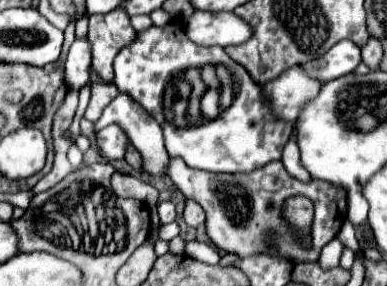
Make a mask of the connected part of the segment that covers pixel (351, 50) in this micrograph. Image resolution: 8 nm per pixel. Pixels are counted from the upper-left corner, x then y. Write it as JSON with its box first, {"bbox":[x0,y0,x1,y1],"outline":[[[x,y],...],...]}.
{"bbox":[304,39,362,83],"outline":[[[344,39],[344,41],[336,43],[320,59],[304,63],[304,69],[308,71],[308,75],[326,83],[326,81],[332,81],[332,79],[338,79],[342,75],[352,73],[360,63],[362,63],[360,47],[356,47],[354,41]]]}

